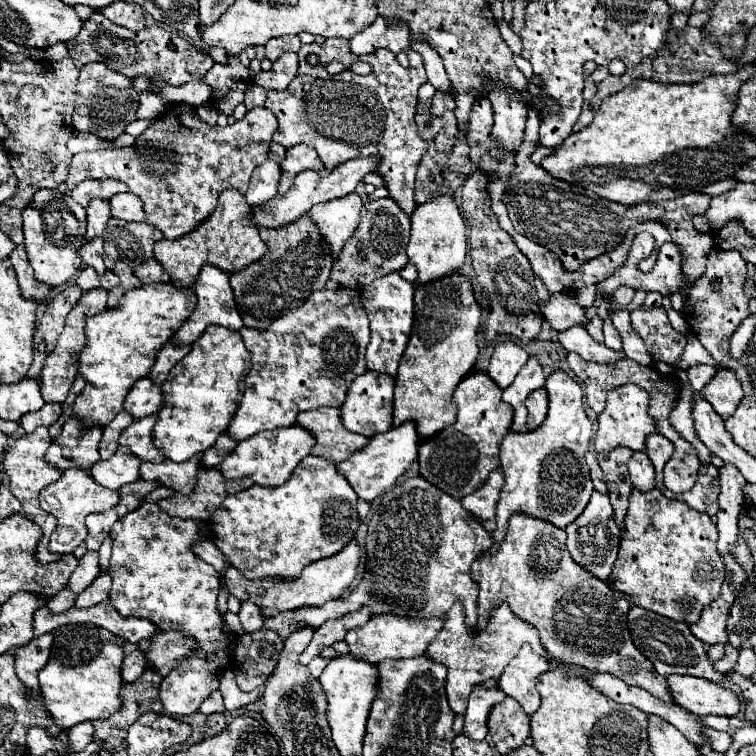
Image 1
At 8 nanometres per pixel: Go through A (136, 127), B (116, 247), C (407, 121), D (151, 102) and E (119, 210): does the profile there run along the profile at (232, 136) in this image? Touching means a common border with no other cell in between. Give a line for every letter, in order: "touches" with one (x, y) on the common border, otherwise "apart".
A: touches (146, 128)
B: touches (156, 228)
C: touches (275, 118)
D: touches (162, 112)
E: touches (142, 204)

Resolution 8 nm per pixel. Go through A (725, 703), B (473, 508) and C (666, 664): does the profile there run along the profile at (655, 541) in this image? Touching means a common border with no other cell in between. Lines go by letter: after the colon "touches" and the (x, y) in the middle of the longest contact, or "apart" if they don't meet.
A: apart
B: apart
C: touches (660, 614)

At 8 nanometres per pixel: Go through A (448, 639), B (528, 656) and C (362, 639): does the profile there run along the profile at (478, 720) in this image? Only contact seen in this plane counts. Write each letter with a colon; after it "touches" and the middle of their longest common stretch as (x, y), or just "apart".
A: touches (468, 698)
B: touches (502, 690)
C: apart

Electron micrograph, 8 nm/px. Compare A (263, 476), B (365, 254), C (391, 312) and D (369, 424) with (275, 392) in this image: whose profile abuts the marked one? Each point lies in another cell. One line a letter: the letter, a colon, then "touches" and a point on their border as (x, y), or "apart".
A: touches (265, 430)
B: touches (348, 288)
C: touches (368, 327)
D: touches (350, 386)

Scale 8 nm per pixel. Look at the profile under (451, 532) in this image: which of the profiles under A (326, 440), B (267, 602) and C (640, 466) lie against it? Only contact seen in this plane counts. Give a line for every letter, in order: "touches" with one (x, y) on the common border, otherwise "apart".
A: apart
B: touches (306, 606)
C: apart

